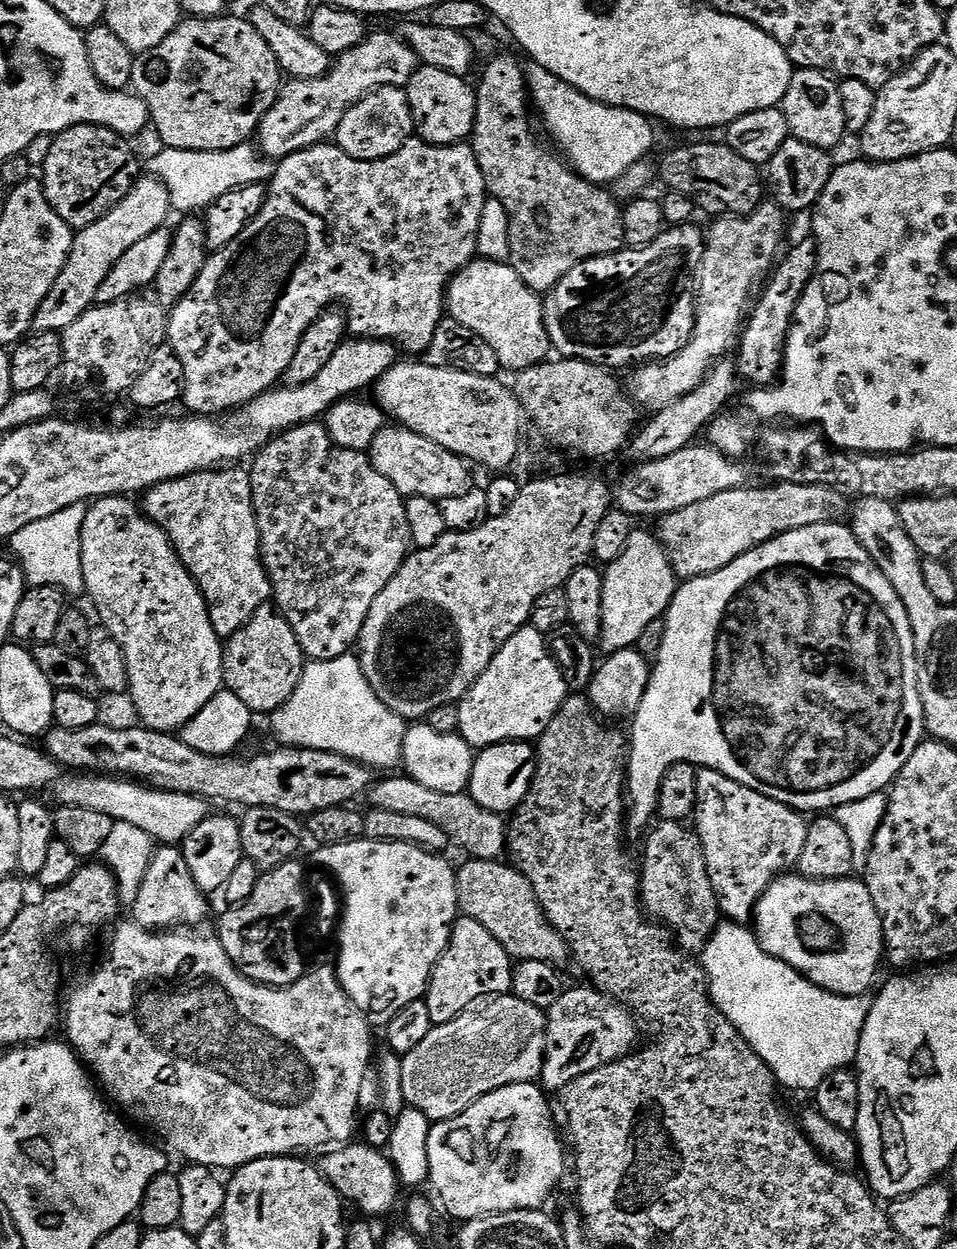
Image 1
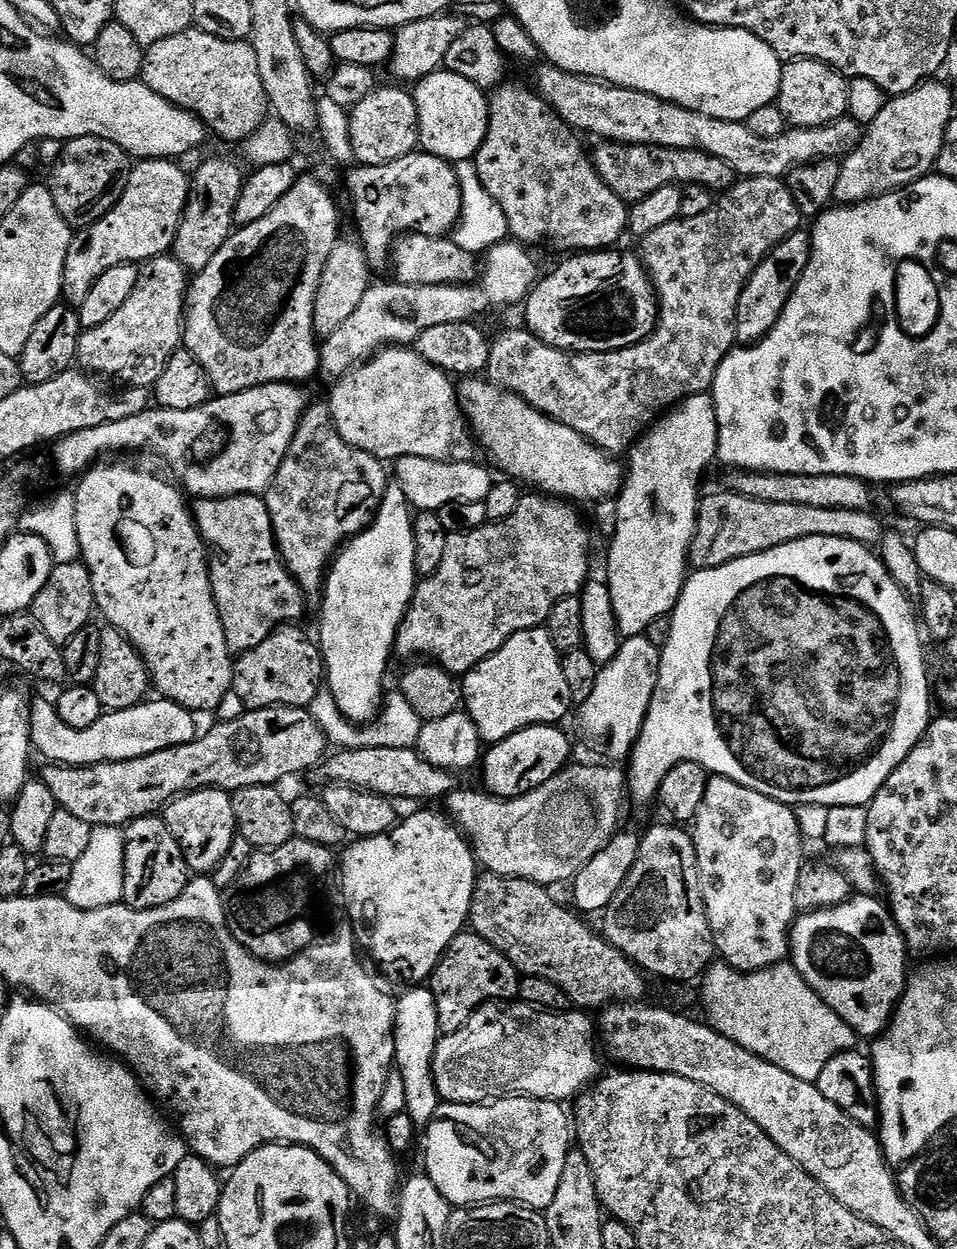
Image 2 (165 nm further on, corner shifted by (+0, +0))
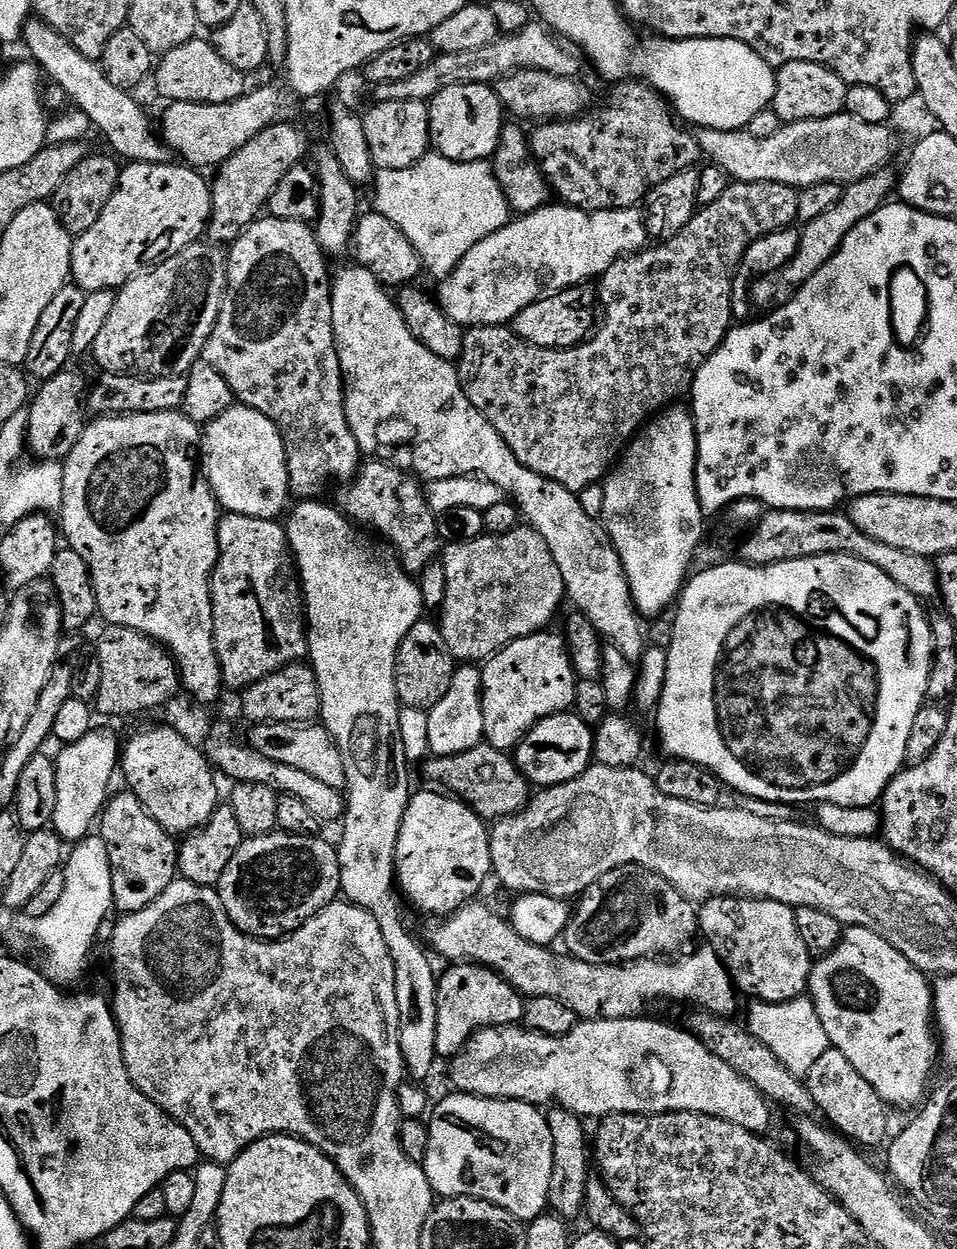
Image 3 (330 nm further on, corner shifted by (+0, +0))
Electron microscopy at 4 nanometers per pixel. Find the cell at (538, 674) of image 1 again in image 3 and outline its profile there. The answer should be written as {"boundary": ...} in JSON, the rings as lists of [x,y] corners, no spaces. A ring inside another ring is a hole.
{"boundary":[[[552,630],[536,632],[526,638],[510,642],[483,665],[484,673],[484,740],[495,746],[512,750],[527,736],[540,720],[567,712],[576,703],[578,675],[572,665],[569,647],[563,635],[555,636]]]}

